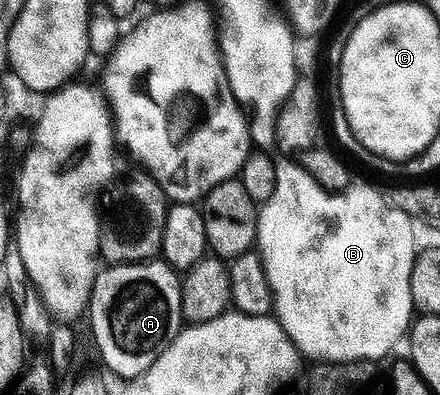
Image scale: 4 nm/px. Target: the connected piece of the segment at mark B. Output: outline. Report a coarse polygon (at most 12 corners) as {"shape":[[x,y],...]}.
{"shape":[[292,158],[258,210],[302,356],[367,363],[408,332],[413,219]]}

